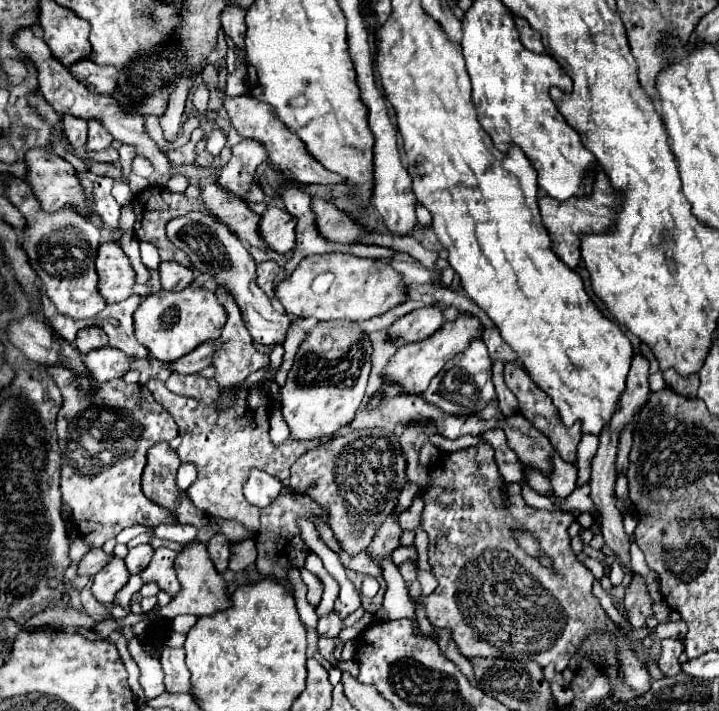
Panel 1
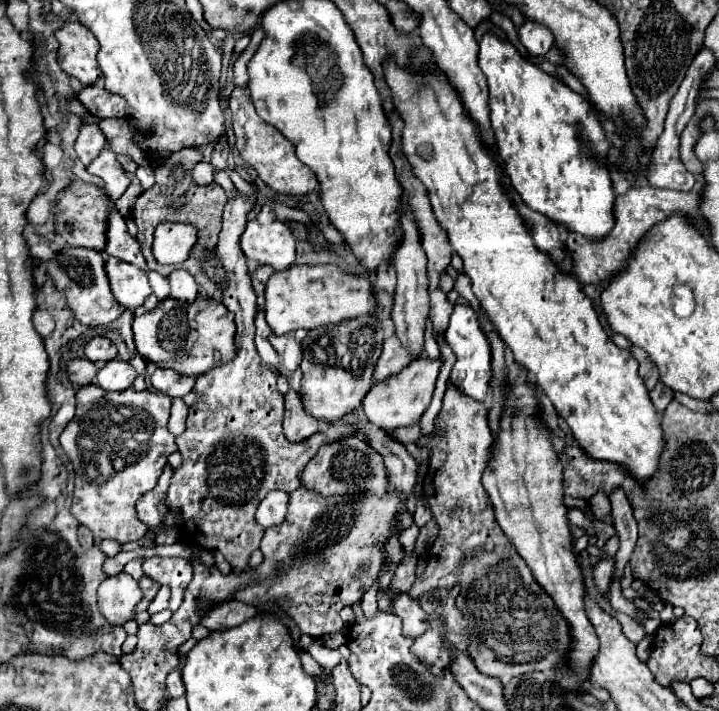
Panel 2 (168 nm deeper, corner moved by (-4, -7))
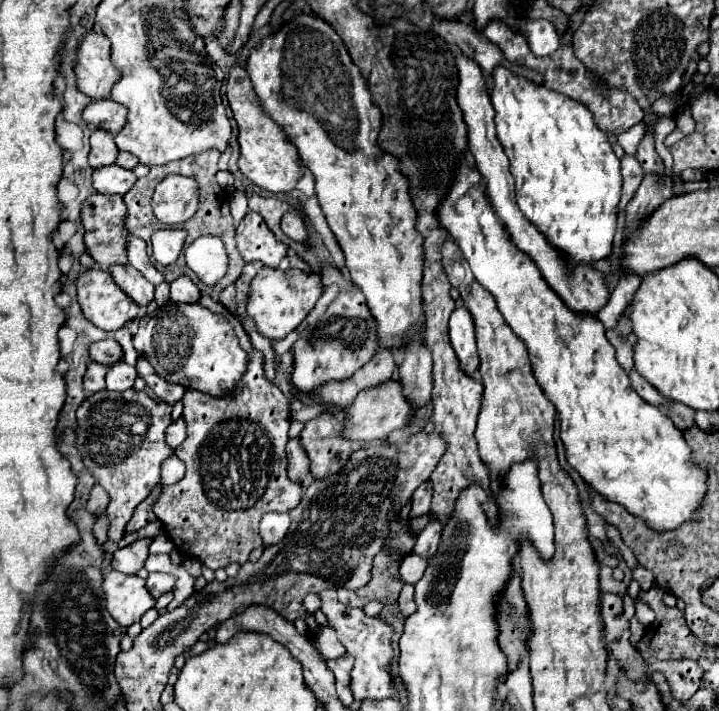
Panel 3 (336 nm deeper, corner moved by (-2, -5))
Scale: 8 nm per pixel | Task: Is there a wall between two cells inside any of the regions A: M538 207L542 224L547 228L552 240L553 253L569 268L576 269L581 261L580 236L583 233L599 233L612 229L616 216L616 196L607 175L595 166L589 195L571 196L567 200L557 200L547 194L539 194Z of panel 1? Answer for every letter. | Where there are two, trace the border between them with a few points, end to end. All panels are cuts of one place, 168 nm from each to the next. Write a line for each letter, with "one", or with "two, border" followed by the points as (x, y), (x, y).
A: one

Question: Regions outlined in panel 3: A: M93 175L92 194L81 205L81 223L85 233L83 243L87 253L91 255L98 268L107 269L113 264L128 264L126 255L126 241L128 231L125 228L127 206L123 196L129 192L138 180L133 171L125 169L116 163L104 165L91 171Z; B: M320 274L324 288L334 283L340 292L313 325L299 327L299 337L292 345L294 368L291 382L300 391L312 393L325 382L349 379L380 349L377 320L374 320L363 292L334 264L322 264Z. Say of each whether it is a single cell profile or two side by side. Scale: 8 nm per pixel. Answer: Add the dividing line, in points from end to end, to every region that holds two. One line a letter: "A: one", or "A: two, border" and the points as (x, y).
A: two, border (92, 191), (104, 194), (120, 194), (122, 196)
B: one

